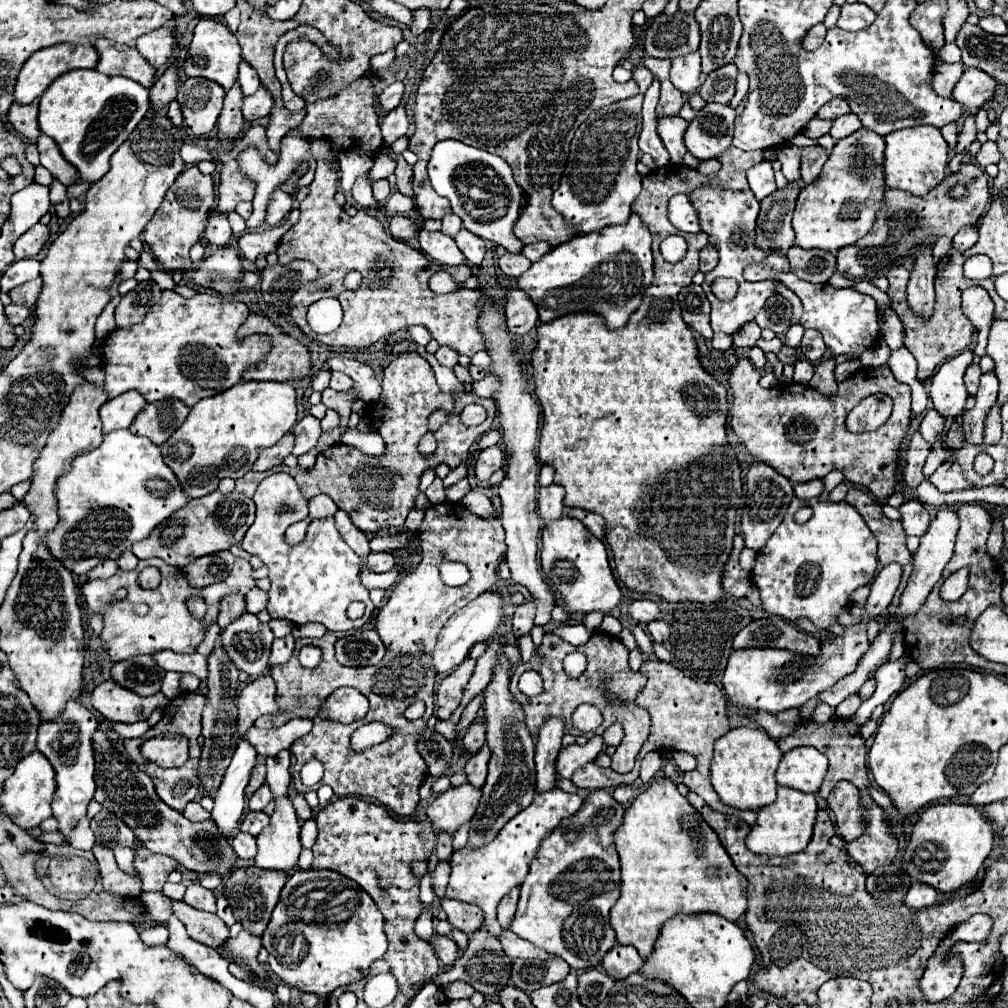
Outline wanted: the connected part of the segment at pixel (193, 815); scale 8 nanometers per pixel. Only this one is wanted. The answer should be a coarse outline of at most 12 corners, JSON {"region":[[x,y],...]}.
{"region":[[192,801],[184,809],[190,821],[210,819],[210,813],[200,803]]}

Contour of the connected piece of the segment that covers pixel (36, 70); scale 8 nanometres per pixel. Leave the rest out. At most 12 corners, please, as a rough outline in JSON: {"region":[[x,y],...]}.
{"region":[[90,43],[36,51],[14,89],[18,103],[38,99],[58,75],[94,69]]}

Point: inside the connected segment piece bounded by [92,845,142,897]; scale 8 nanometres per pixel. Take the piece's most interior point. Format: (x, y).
(115, 881)

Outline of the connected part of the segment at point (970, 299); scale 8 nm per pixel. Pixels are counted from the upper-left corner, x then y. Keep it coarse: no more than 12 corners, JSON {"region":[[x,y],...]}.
{"region":[[984,287],[962,293],[962,313],[978,331],[974,355],[986,355],[994,303]]}

